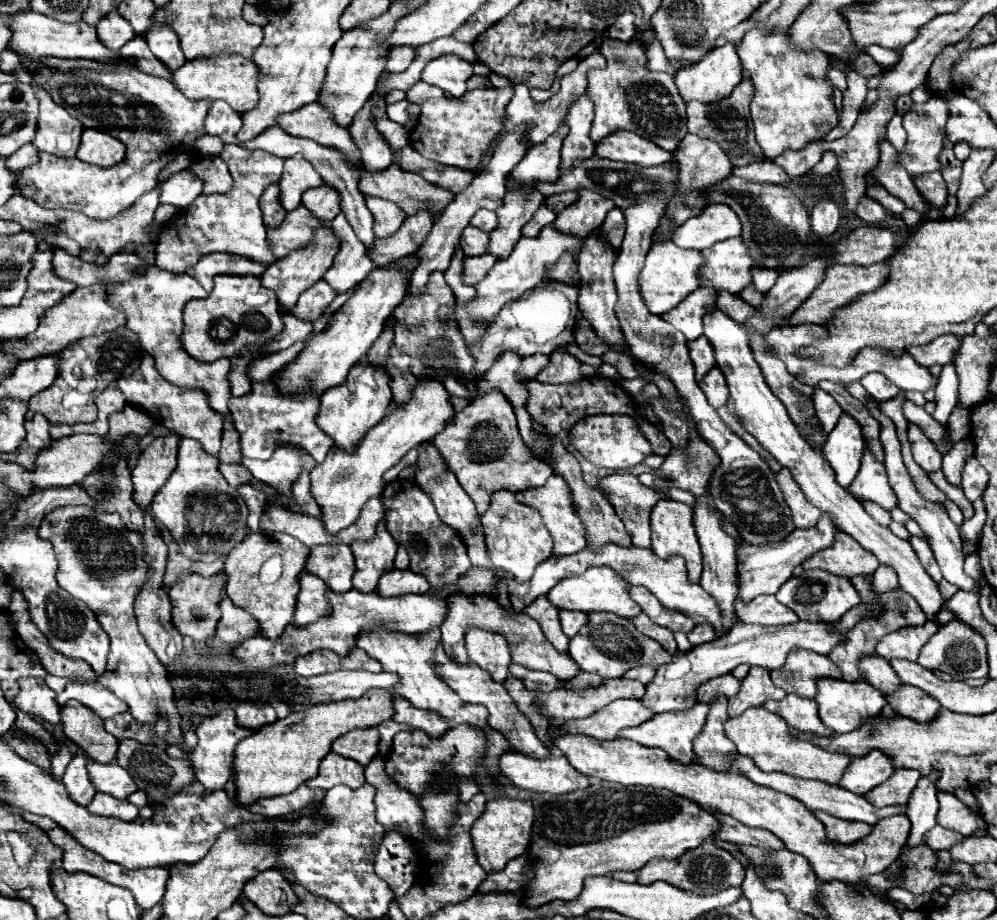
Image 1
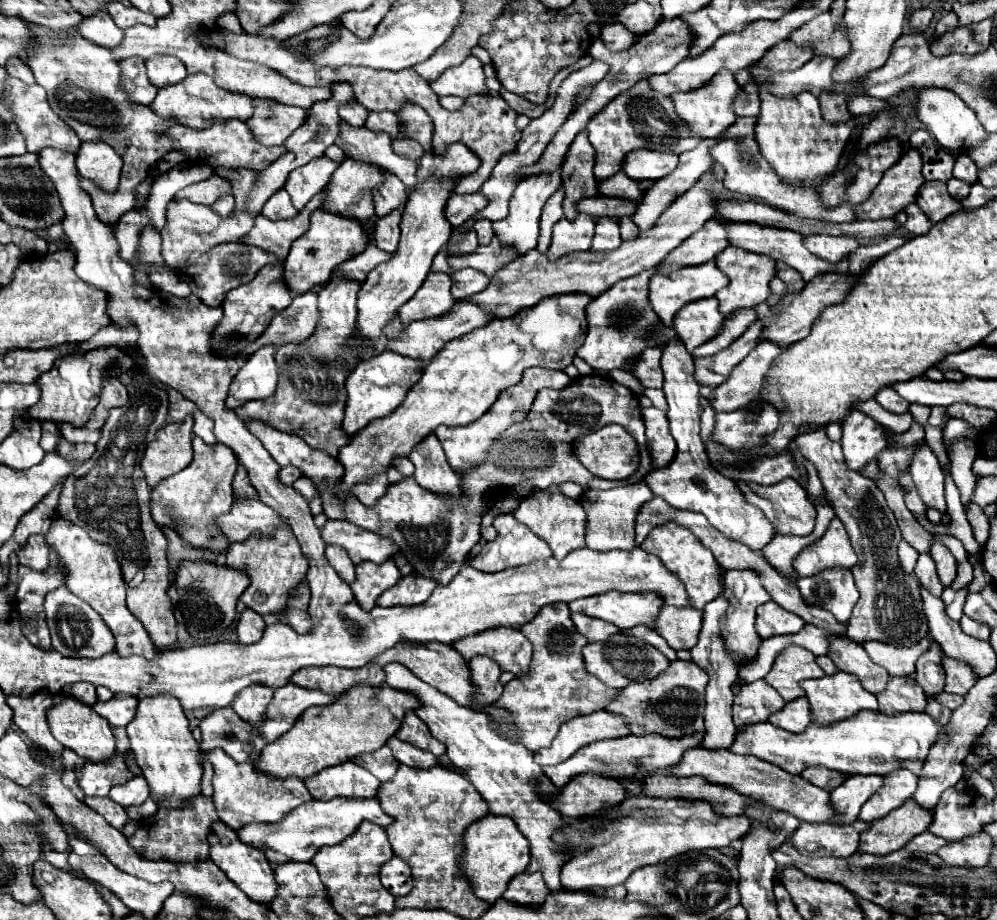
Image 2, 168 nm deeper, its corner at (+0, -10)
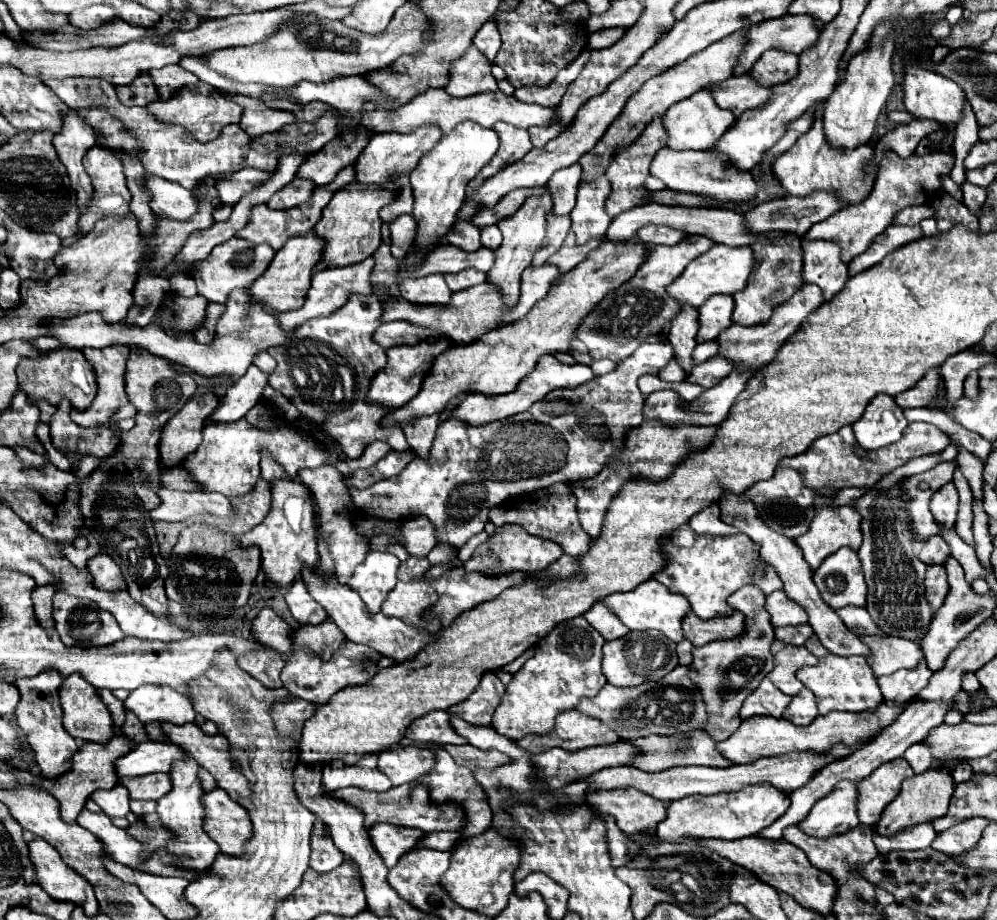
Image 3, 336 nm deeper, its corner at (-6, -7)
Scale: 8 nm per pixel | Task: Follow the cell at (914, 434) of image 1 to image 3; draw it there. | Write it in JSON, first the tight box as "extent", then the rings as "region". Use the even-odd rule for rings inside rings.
{"extent":[930,483,958,529],"region":[[[954,483],[944,485],[940,491],[936,491],[930,499],[930,511],[936,519],[936,523],[944,529],[952,529],[956,523],[958,513],[958,493]]]}

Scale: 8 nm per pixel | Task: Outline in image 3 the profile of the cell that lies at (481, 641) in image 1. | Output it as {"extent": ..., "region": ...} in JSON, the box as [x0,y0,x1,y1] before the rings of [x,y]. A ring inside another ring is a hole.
{"extent":[448,673,504,725],"region":[[[484,673],[482,681],[474,689],[474,693],[466,701],[450,707],[448,711],[452,715],[456,715],[456,713],[462,715],[462,719],[466,719],[468,723],[474,723],[474,725],[490,725],[494,709],[498,707],[500,699],[502,699],[502,693],[504,693],[504,685],[496,677],[496,673]]]}

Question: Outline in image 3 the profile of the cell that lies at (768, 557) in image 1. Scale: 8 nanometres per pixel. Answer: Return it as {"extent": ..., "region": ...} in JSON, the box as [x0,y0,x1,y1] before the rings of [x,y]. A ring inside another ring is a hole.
{"extent":[690,585,774,741],"region":[[[746,585],[736,591],[728,599],[728,603],[736,611],[746,615],[746,633],[732,641],[712,641],[704,647],[692,649],[694,661],[690,665],[690,679],[694,679],[694,685],[708,701],[708,721],[702,731],[706,731],[714,741],[722,741],[724,737],[730,737],[736,731],[736,725],[740,723],[738,711],[746,695],[750,695],[774,667],[774,659],[770,653],[770,645],[774,641],[774,627],[770,623],[768,611],[764,609],[764,599],[764,593],[752,585]]]}

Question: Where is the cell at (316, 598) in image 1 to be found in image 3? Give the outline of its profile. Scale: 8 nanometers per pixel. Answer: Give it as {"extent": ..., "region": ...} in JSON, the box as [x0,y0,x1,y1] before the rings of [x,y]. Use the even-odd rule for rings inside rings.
{"extent":[286,579,326,623],"region":[[[302,579],[294,581],[286,591],[286,603],[290,607],[292,617],[302,623],[322,623],[326,619],[326,611],[322,611],[322,605],[312,599],[312,595],[306,589],[306,583]]]}

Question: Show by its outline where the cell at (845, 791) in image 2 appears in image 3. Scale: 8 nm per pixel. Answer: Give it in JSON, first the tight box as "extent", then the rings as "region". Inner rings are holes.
{"extent":[798,781,860,837],"region":[[[842,781],[830,795],[818,799],[818,803],[810,809],[806,819],[798,823],[798,827],[812,837],[834,837],[854,829],[860,821],[856,815],[856,783]]]}

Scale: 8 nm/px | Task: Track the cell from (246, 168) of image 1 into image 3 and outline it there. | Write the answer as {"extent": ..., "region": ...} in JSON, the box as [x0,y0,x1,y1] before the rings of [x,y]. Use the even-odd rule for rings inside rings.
{"extent":[146,175,198,221],"region":[[[146,175],[146,189],[150,193],[150,207],[158,217],[188,221],[198,209],[192,191],[158,175]]]}

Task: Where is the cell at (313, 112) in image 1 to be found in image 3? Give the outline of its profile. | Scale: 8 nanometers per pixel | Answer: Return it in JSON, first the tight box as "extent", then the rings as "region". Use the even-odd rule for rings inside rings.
{"extent":[220,91,294,137],"region":[[[220,91],[226,99],[230,101],[238,101],[238,105],[242,105],[242,119],[240,119],[240,127],[250,135],[250,137],[258,137],[264,133],[276,133],[280,131],[284,125],[294,121],[294,115],[288,111],[280,111],[280,109],[272,109],[266,107],[258,97],[250,97],[250,95],[240,95],[240,93],[228,93],[228,91]]]}

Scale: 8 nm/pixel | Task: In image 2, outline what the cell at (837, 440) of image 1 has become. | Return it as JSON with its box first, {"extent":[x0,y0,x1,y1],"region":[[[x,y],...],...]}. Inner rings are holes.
{"extent":[842,410,886,472],"region":[[[852,410],[842,420],[842,450],[844,462],[850,470],[862,472],[886,448],[884,426],[868,418],[866,414]]]}

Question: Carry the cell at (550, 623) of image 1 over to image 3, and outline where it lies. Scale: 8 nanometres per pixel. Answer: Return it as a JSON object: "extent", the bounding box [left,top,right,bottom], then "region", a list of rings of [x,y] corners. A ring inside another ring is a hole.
{"extent":[492,617,606,739],"region":[[[576,617],[554,627],[550,635],[538,641],[536,655],[514,673],[500,705],[496,707],[496,719],[492,727],[508,739],[522,739],[530,733],[548,733],[554,727],[554,719],[560,711],[576,709],[582,697],[594,697],[606,685],[602,675],[602,645],[606,639],[586,623],[584,617]]]}

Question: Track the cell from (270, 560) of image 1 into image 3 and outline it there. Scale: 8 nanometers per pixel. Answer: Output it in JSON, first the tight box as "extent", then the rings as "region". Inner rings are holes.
{"extent":[240,481,318,585],"region":[[[300,481],[270,483],[272,507],[260,525],[240,537],[242,547],[258,545],[262,551],[262,565],[268,579],[276,585],[290,585],[300,577],[302,565],[318,563],[318,531],[314,531],[314,495]]]}

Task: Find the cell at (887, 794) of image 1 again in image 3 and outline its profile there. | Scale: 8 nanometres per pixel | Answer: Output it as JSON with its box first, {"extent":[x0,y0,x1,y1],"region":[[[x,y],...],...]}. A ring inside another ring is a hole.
{"extent":[858,759,914,825],"region":[[[894,759],[890,763],[884,763],[882,767],[878,767],[878,771],[874,771],[874,775],[868,775],[866,779],[858,781],[858,819],[860,819],[860,823],[866,823],[866,825],[878,823],[884,807],[898,795],[902,781],[908,779],[910,775],[914,775],[914,771],[908,765],[908,761]]]}

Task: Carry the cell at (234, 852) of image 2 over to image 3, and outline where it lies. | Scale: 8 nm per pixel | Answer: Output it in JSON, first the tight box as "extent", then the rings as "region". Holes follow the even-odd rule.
{"extent":[202,787,252,855],"region":[[[220,787],[202,795],[202,803],[206,807],[204,829],[208,831],[208,835],[220,845],[222,853],[240,855],[242,843],[252,837],[248,811],[232,801]]]}

